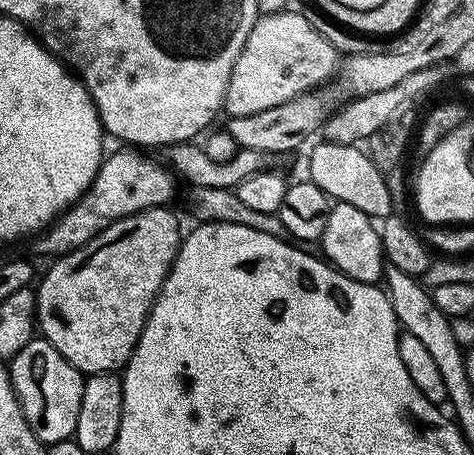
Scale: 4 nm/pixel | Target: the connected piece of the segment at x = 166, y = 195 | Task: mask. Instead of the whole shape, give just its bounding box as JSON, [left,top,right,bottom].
[30,147,177,259]

